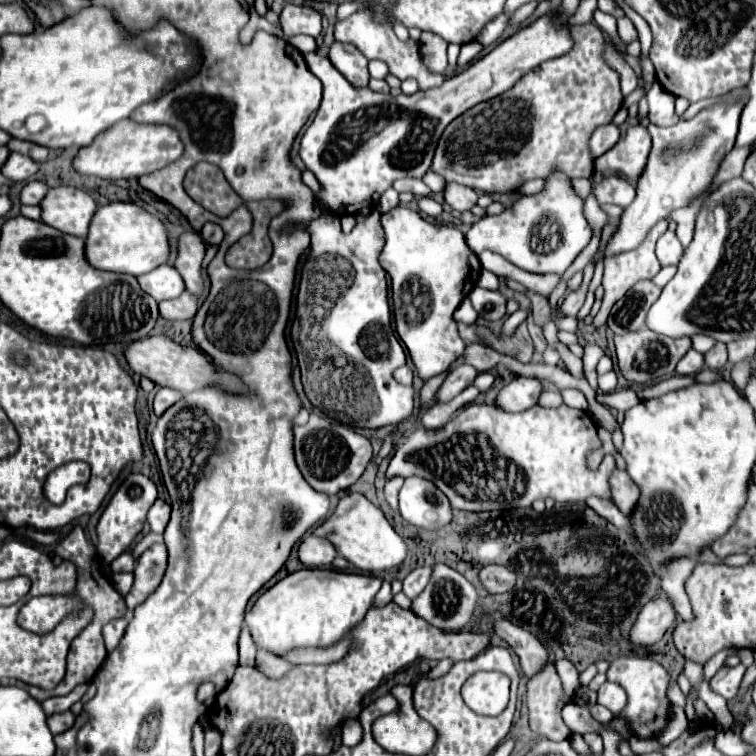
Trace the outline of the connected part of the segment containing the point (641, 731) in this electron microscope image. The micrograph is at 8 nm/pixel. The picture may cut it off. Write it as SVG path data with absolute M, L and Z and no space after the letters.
M632 654L632 656L620 656L612 660L606 676L610 682L620 684L628 694L628 704L620 716L624 716L630 722L632 732L638 738L656 738L662 732L668 718L670 702L666 698L666 688L668 688L670 674L658 662Z

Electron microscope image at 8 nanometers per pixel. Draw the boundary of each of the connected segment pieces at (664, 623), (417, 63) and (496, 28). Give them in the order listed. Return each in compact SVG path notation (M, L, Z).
M658 596L650 600L638 614L638 620L630 632L630 638L638 646L656 644L664 632L674 626L676 622L676 608L668 596Z
M360 10L344 20L338 20L336 26L334 26L334 36L336 40L340 42L350 42L354 44L362 54L368 54L368 58L378 58L378 60L384 60L390 68L390 74L394 74L396 78L400 80L406 80L406 78L416 78L418 84L420 84L420 90L428 90L428 88L436 88L444 82L444 78L440 74L434 74L430 72L424 64L422 64L422 58L420 58L420 44L412 38L408 40L400 40L394 36L394 30L390 24L386 22L376 22L376 14L370 12L370 10Z
M502 13L490 21L479 34L477 41L487 46L496 41L504 32L512 14Z

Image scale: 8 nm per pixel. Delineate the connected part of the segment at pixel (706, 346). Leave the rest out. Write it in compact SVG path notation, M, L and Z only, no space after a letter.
M694 336L692 338L692 348L694 350L698 350L698 352L708 352L712 346L716 344L716 340L712 340L712 338L708 338L708 336Z

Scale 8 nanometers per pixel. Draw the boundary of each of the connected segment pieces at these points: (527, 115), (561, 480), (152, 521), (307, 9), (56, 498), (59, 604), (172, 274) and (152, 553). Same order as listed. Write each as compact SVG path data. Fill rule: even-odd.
M580 24L578 28L574 28L574 38L576 44L568 54L540 64L502 96L482 102L456 118L444 130L438 142L432 170L442 174L450 182L454 182L454 174L460 172L462 184L484 192L516 190L526 180L546 178L554 172L562 172L568 178L590 178L594 174L594 160L588 152L588 138L594 128L608 124L614 112L622 106L620 74L610 68L602 56L606 40L596 24Z
M468 404L452 418L450 424L440 430L416 428L392 456L386 470L386 480L396 476L428 478L448 496L454 508L468 512L500 510L504 506L528 508L534 500L546 498L552 498L556 502L582 502L588 496L610 498L608 476L616 468L614 456L606 454L600 468L594 472L586 468L586 452L600 446L602 440L598 438L598 428L590 414L574 410L566 404L562 404L560 408L532 406L530 410L516 414L508 414L496 404Z
M156 500L152 504L152 508L148 510L148 524L150 524L150 530L156 532L156 534L162 534L166 524L170 520L170 504L164 502L164 500Z
M286 4L284 12L280 14L280 24L284 34L310 34L316 38L322 30L322 16L312 6Z
M68 462L48 474L44 484L44 496L52 504L62 504L66 498L68 488L76 484L84 484L90 478L90 466L86 462Z
M38 596L26 602L18 614L18 624L24 630L46 634L50 632L70 610L74 610L74 600L66 596Z
M162 264L156 270L138 276L138 282L140 282L142 290L146 294L150 294L156 302L178 298L186 290L184 280L180 278L178 270L170 264Z
M154 544L150 546L140 558L134 568L134 588L126 594L126 606L132 612L138 604L142 604L152 590L160 584L162 576L166 570L166 546L164 544Z

